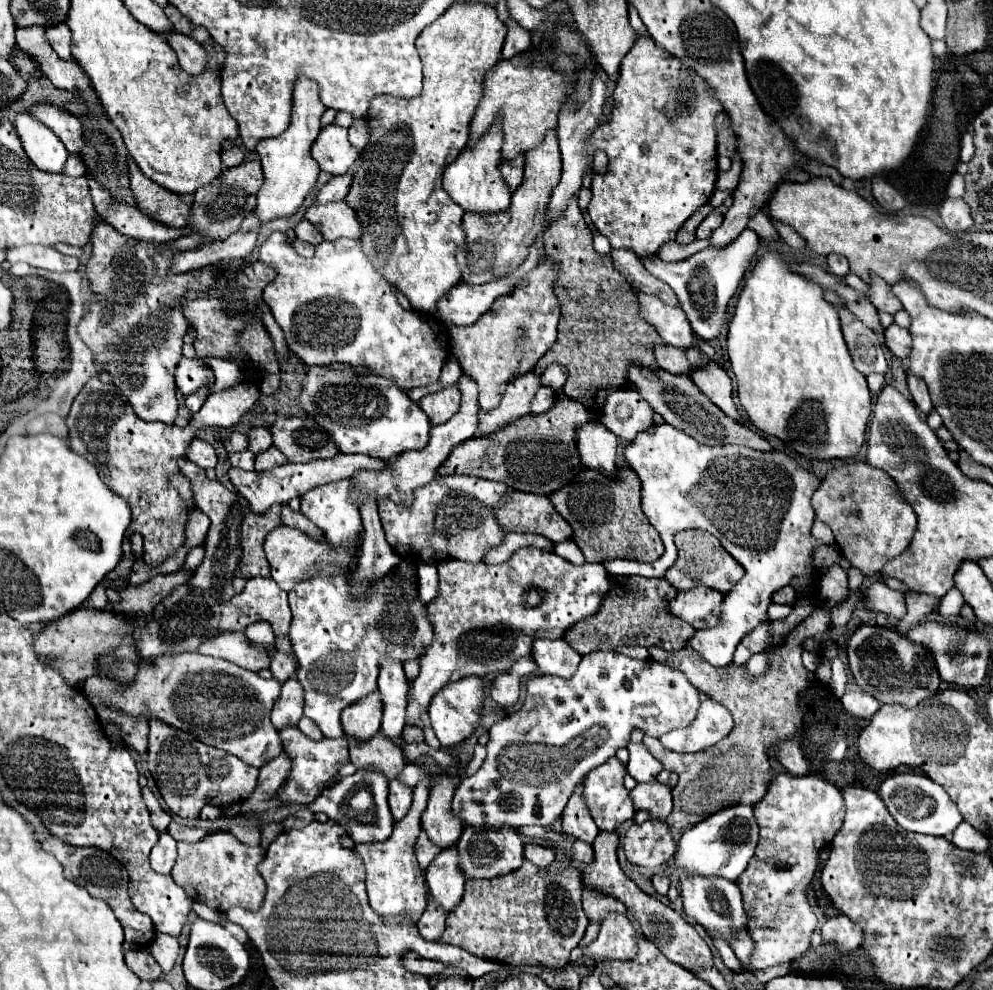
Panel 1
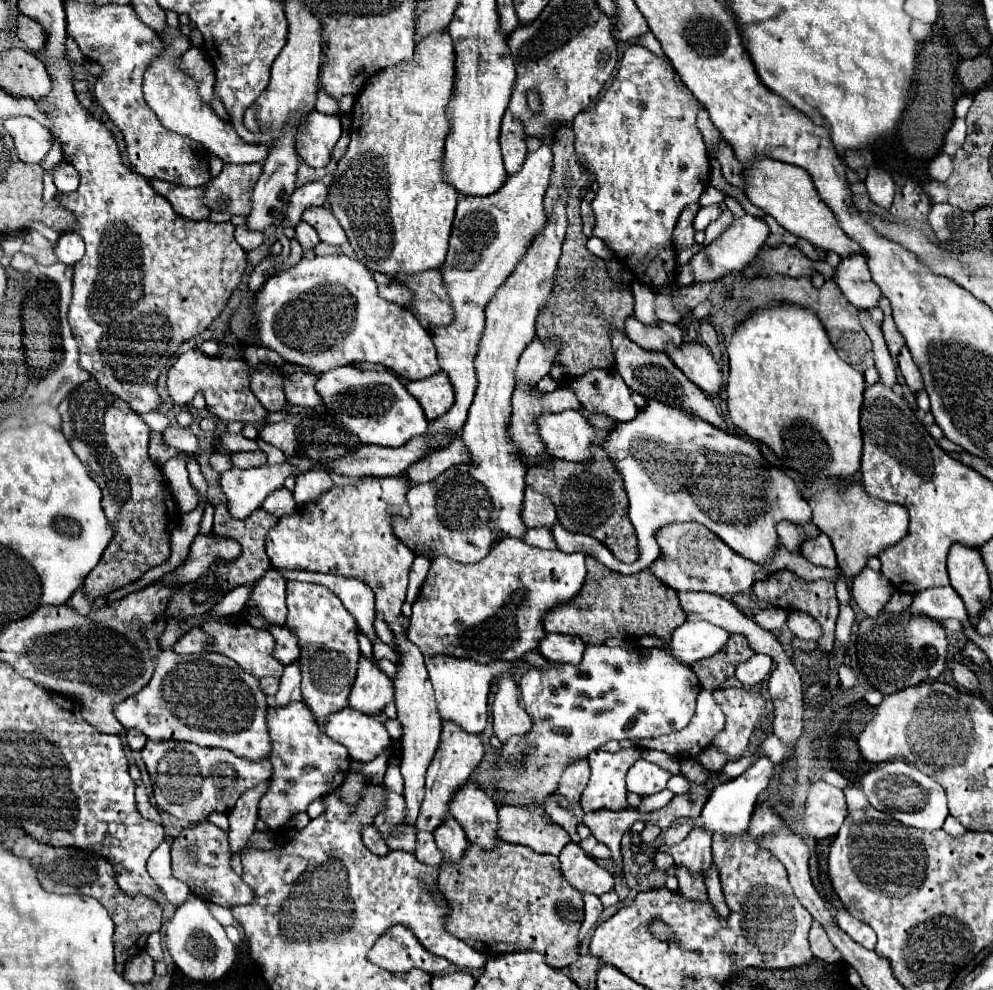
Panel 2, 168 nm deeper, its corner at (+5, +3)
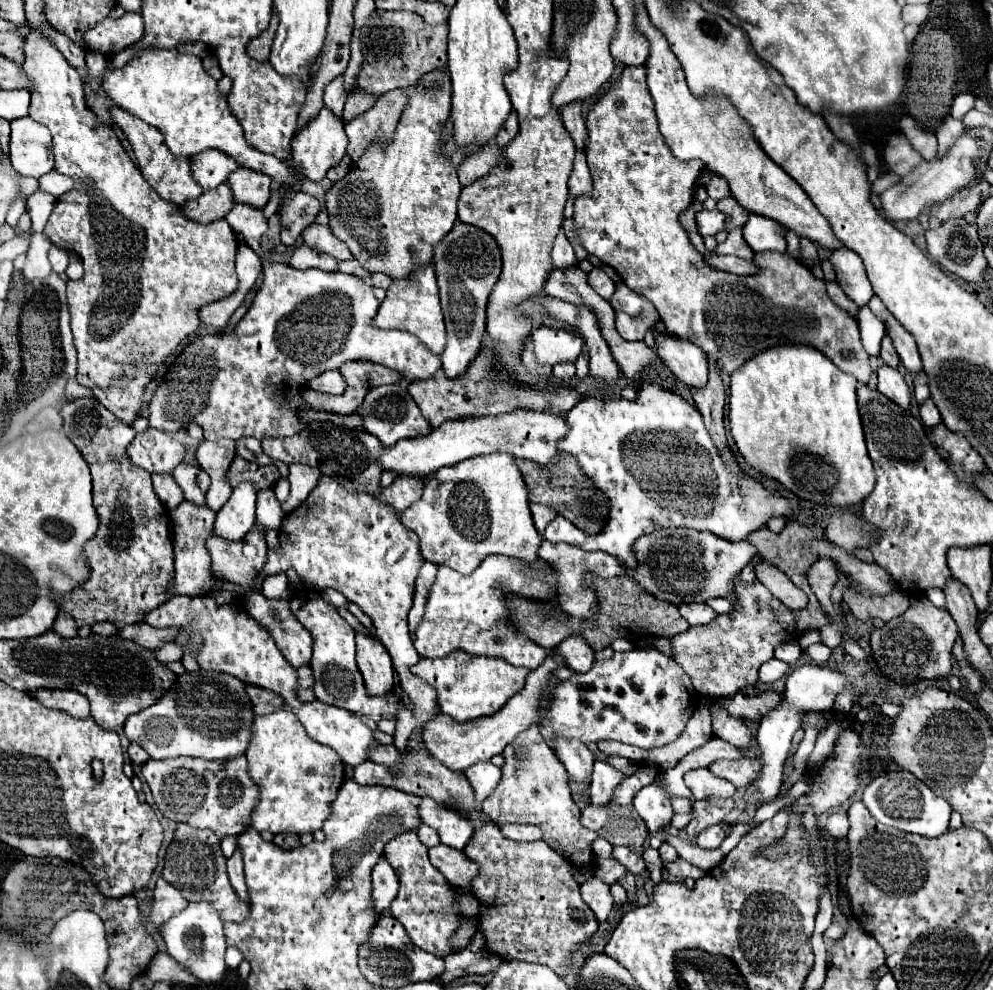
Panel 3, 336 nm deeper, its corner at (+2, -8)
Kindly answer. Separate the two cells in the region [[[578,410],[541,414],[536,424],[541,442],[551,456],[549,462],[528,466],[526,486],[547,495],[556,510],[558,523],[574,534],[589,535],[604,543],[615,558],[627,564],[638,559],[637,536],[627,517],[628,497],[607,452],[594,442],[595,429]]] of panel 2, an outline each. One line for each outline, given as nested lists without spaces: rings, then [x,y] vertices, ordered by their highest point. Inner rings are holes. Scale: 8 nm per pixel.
[[[578,410],[541,414],[536,424],[547,454],[554,459],[585,462],[590,459],[590,446],[595,429]]]
[[[598,445],[590,446],[590,459],[569,462],[551,458],[549,462],[528,466],[526,486],[547,495],[556,510],[558,523],[574,534],[589,535],[604,543],[615,558],[627,564],[638,559],[637,536],[627,517],[628,497],[623,478],[619,476],[607,452]]]

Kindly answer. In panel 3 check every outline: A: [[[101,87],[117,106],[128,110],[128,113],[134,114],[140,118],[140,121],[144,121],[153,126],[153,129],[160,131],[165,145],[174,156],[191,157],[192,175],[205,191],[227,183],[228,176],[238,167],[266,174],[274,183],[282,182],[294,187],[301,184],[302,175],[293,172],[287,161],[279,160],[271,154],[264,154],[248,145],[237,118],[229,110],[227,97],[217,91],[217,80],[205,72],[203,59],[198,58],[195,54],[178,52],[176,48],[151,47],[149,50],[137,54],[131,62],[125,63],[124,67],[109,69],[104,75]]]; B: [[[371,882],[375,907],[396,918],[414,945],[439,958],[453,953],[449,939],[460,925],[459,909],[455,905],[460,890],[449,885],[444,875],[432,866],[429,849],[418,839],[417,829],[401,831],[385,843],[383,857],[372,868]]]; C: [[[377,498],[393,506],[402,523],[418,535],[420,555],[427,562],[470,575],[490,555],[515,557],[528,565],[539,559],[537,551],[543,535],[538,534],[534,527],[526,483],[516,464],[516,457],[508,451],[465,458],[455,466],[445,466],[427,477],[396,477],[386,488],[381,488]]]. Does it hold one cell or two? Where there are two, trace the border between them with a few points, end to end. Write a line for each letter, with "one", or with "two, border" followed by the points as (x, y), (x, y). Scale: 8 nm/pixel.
A: two, border (191, 157), (196, 153), (219, 150), (226, 153), (238, 166)
B: two, border (383, 856), (398, 881), (397, 894), (391, 902), (388, 911)
C: two, border (425, 477), (421, 495), (400, 515)

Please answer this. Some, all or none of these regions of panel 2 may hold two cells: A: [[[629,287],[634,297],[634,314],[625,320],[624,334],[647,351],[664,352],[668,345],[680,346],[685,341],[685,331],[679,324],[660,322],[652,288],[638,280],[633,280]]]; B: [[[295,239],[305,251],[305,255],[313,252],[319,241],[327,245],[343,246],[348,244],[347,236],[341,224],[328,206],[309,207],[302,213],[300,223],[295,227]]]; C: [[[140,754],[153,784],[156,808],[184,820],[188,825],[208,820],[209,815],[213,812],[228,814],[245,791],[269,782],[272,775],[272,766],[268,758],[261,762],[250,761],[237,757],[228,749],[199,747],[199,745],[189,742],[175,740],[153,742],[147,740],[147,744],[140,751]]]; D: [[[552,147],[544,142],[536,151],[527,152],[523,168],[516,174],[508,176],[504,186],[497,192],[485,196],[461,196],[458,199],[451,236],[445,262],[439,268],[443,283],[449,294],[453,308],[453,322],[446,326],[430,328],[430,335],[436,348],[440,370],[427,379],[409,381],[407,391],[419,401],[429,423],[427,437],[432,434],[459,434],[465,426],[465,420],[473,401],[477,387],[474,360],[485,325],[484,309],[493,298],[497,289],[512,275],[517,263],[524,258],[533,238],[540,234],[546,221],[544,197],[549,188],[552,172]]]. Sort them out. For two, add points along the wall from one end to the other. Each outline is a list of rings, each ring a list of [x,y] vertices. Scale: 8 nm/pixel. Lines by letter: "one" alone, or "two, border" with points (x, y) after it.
A: two, border (633, 314), (649, 325), (657, 321), (659, 322)
B: two, border (301, 220), (305, 220), (316, 230), (320, 240)
C: one
D: two, border (440, 370), (445, 373), (452, 385), (454, 391), (453, 403), (442, 415), (429, 424)

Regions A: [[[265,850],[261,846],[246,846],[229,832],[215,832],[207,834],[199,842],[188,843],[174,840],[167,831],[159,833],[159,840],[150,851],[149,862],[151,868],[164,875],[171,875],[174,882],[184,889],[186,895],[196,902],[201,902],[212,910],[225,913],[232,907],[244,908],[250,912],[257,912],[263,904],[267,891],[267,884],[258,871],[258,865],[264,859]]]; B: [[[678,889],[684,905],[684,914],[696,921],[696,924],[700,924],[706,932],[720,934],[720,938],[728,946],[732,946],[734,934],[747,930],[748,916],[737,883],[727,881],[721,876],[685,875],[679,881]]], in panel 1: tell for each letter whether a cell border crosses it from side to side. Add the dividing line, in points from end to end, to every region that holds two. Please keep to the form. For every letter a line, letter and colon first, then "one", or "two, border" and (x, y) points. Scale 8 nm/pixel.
A: two, border (177, 842), (175, 862), (171, 868), (171, 874)
B: one

